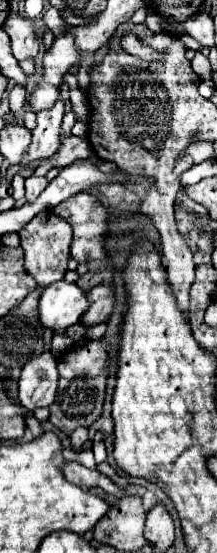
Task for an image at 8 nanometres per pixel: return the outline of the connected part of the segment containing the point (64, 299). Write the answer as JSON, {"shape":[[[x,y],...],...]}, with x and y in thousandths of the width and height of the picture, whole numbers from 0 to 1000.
{"shape":[[[258,508],[194,523],[175,544],[175,577],[203,595],[295,599],[369,580],[396,562],[396,530],[350,512]]]}

